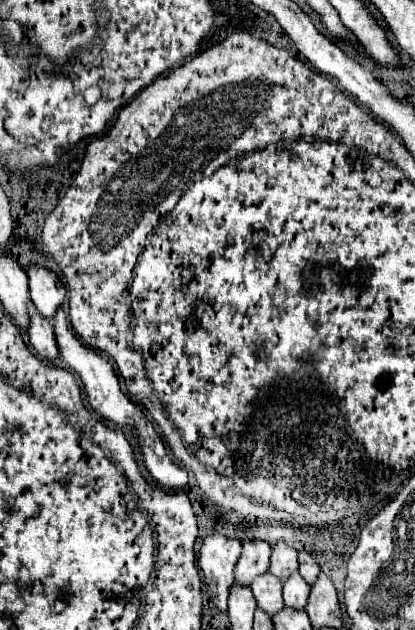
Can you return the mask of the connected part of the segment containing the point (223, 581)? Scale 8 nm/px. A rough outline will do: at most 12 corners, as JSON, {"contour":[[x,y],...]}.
{"contour":[[203,540],[199,566],[219,612],[235,584],[239,540]]}

